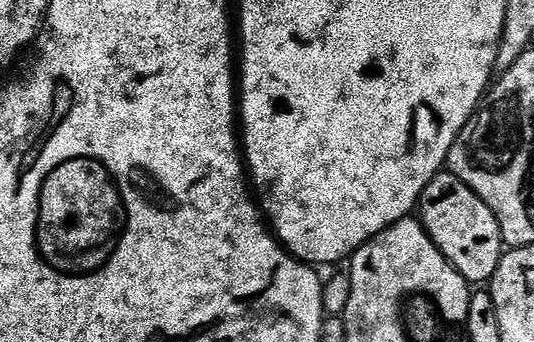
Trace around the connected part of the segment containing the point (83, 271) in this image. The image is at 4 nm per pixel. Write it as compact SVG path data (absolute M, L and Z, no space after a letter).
M74 163L74 165L49 165L49 169L45 169L45 177L41 177L41 185L37 185L37 201L33 201L33 257L37 257L37 265L41 265L41 269L49 269L53 277L69 281L89 281L90 270L85 266L85 257L89 261L94 260L91 265L92 272L105 273L105 269L109 269L109 264L113 262L115 247L120 241L125 241L125 233L129 233L129 201L125 201L125 189L117 189L117 173L113 173L109 165Z

